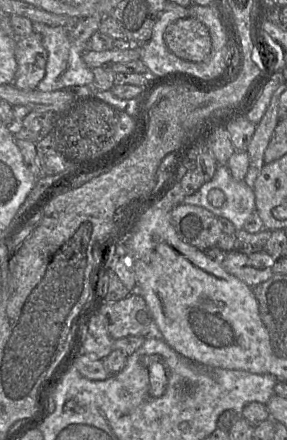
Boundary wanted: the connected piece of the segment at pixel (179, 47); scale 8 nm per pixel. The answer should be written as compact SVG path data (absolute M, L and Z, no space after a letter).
M192 17L169 24L164 32L164 41L170 52L189 62L207 60L212 49L209 30Z

